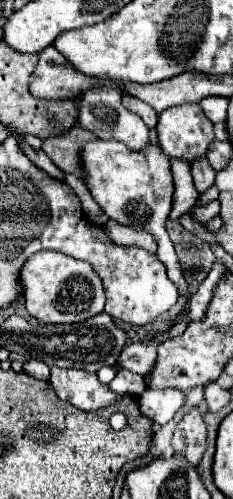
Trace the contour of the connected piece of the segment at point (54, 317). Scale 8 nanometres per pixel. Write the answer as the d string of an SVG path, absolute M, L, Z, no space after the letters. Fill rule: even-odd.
M43 250L33 254L21 270L21 286L25 296L27 312L43 324L65 324L81 322L103 312L105 294L99 276L89 262L75 260L61 252ZM81 310L81 312L79 312Z

